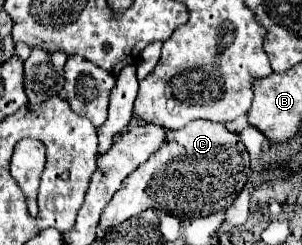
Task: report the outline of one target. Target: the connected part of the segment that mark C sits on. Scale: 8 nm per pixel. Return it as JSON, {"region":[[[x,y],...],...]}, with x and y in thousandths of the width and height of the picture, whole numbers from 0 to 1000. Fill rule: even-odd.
{"region":[[[642,494],[616,510],[609,527],[589,535],[556,535],[536,600],[497,633],[483,665],[470,665],[444,706],[430,706],[411,739],[397,780],[371,804],[371,820],[351,837],[338,886],[331,886],[331,935],[364,935],[391,910],[411,910],[417,894],[483,861],[483,853],[517,853],[517,861],[550,861],[583,886],[642,886],[662,878],[662,853],[705,845],[702,865],[762,841],[808,763],[818,714],[801,702],[825,686],[825,629],[811,608],[795,559],[768,535],[755,535],[735,502],[702,502],[702,494]],[[662,796],[715,796],[702,820],[656,820]]]}

